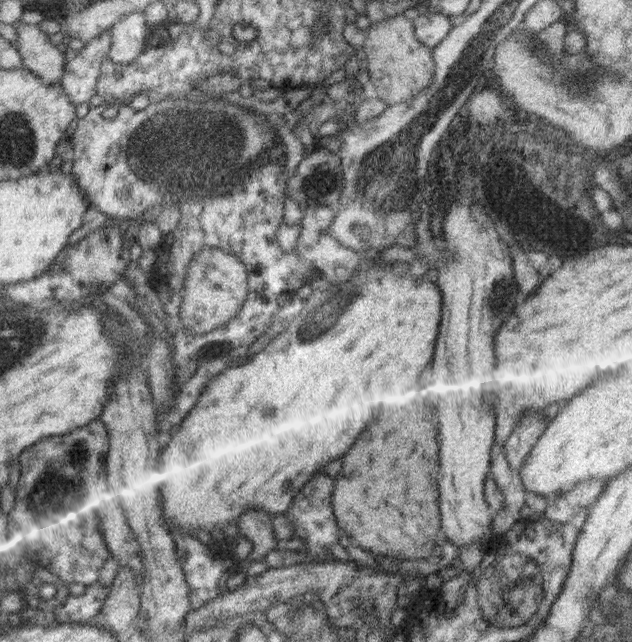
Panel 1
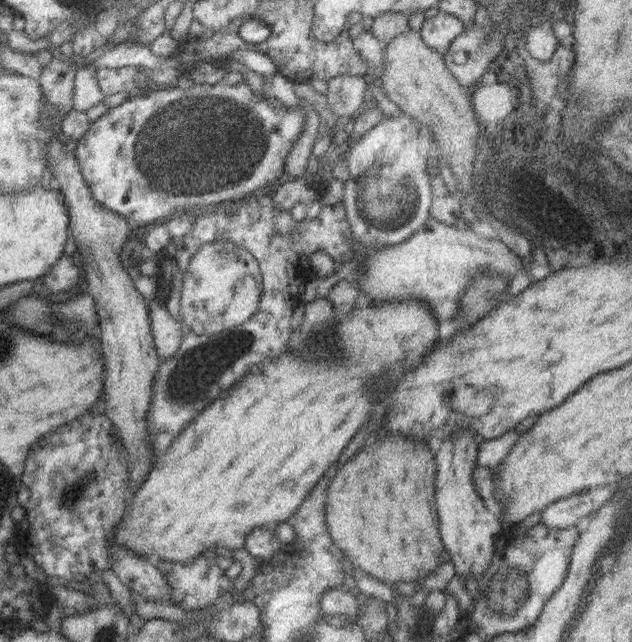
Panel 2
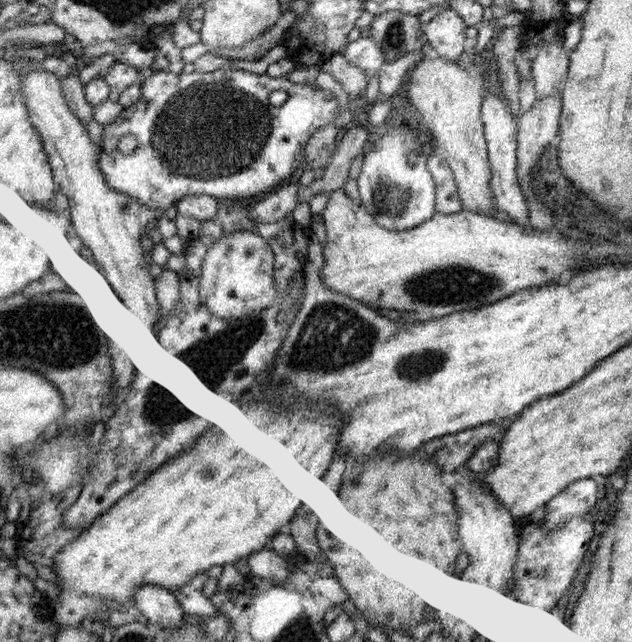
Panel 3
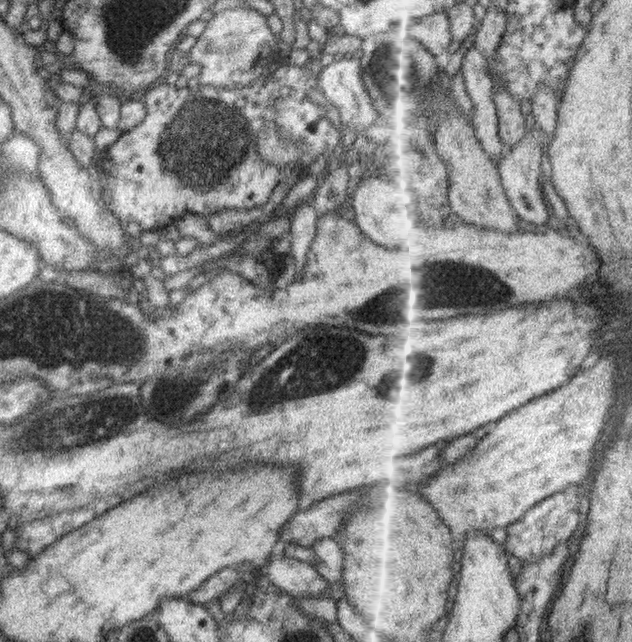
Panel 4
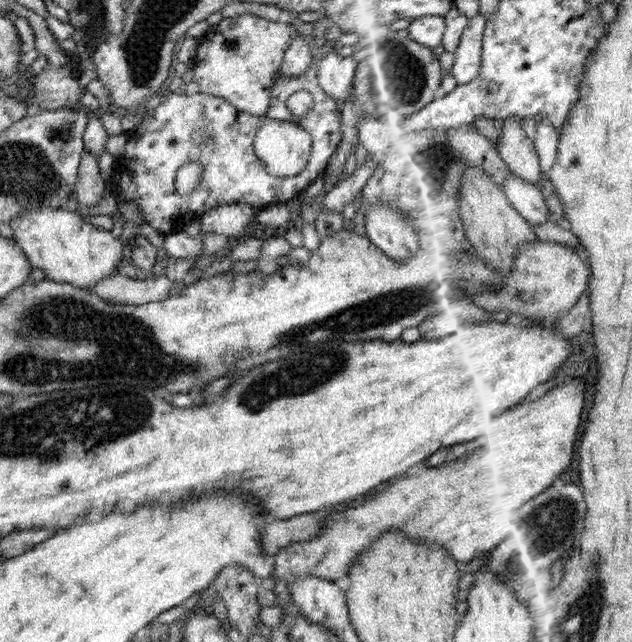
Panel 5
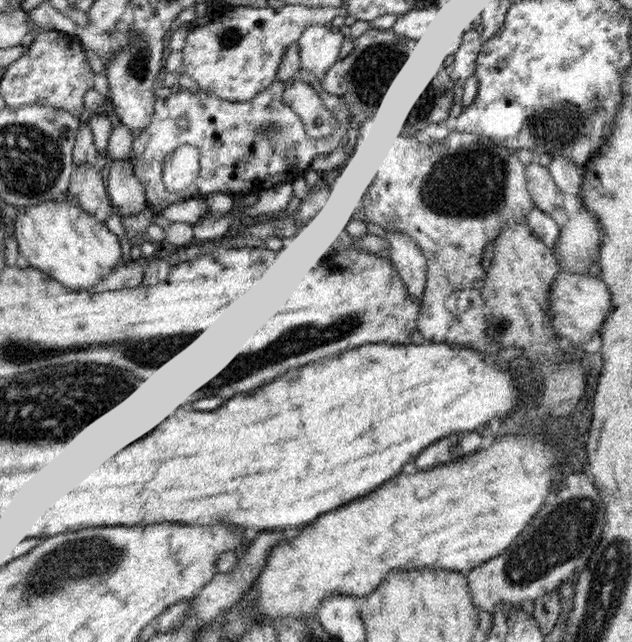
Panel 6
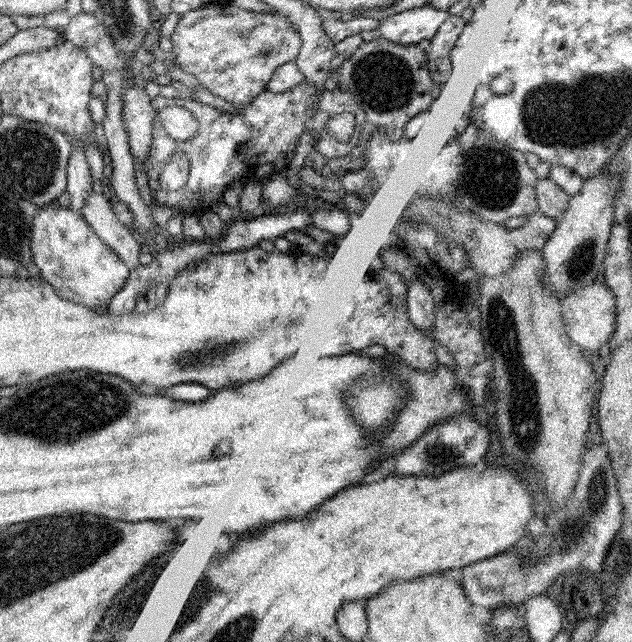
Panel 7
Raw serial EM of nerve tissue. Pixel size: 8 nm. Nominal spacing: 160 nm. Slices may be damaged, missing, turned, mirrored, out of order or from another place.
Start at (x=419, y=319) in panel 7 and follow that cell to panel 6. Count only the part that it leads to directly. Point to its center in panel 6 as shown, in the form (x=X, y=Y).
(x=407, y=258)

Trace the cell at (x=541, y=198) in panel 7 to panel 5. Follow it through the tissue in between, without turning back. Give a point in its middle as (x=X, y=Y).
(x=515, y=149)

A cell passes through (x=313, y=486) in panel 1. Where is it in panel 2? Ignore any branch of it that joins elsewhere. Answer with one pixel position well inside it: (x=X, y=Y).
(x=296, y=638)

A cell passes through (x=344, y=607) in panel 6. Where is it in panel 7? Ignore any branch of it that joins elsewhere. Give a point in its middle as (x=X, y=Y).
(x=350, y=622)

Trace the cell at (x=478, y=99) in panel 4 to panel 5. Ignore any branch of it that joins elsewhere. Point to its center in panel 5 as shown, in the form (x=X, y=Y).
(x=467, y=60)

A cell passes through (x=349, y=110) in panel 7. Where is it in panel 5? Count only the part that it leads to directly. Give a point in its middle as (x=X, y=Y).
(x=201, y=129)

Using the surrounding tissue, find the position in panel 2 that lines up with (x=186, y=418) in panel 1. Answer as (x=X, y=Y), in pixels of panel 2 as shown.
(x=192, y=416)

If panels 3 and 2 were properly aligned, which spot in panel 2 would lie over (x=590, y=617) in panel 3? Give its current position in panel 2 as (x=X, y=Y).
(x=573, y=638)

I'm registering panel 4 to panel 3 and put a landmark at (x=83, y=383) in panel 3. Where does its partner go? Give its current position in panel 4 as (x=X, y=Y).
(x=92, y=378)

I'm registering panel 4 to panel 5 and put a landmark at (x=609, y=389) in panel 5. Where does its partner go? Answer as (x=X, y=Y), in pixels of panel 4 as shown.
(x=611, y=389)

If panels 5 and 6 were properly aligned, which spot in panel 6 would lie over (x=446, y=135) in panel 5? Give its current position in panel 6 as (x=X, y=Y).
(x=459, y=151)

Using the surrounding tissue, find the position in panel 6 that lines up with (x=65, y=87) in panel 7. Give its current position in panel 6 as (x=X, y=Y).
(x=75, y=90)

